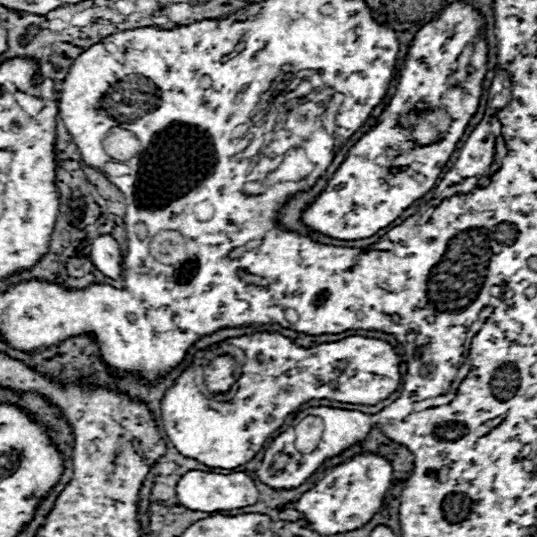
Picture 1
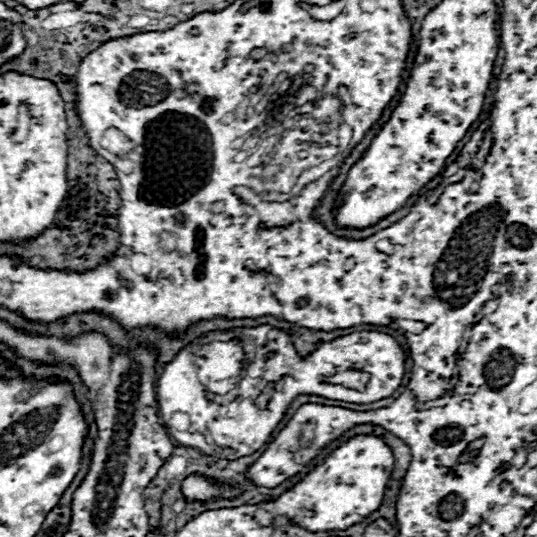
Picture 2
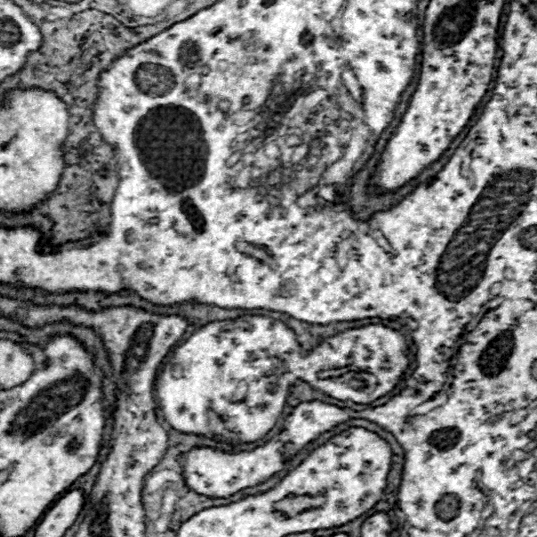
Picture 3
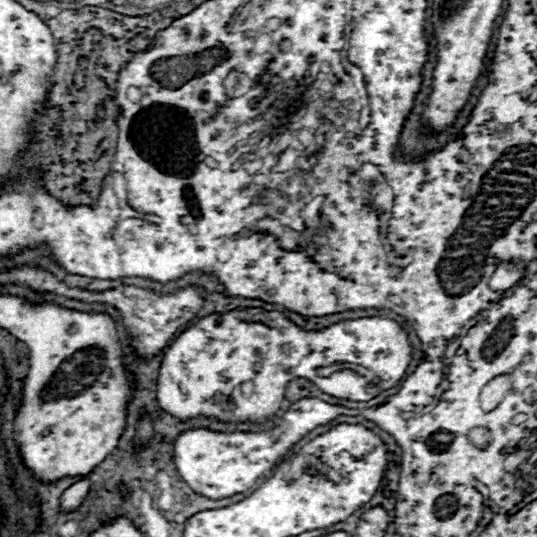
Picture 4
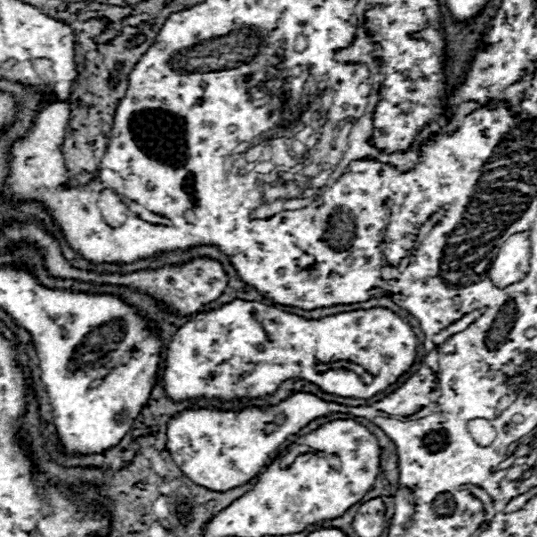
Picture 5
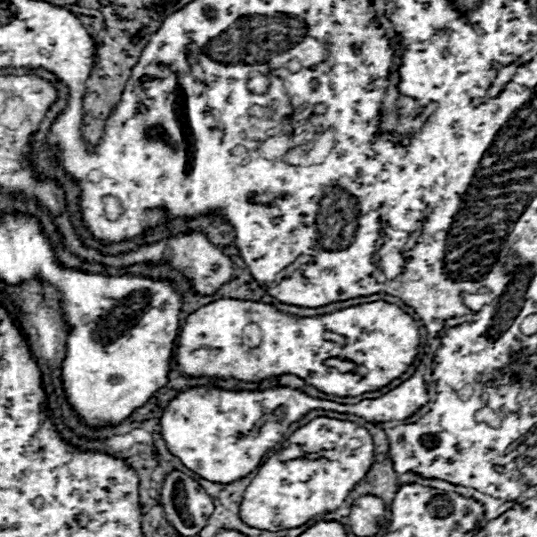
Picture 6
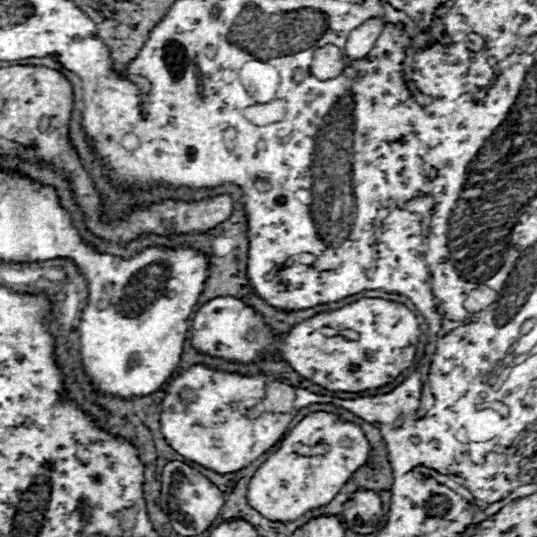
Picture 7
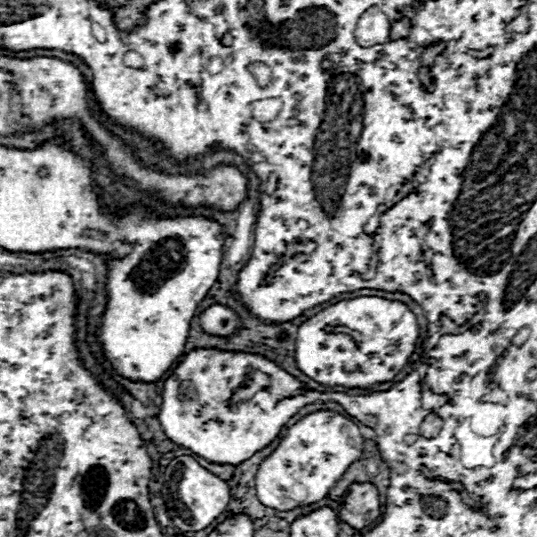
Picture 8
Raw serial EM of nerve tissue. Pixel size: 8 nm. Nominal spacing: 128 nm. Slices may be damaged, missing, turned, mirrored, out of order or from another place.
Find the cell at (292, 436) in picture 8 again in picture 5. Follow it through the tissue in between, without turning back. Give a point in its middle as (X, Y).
(283, 502)

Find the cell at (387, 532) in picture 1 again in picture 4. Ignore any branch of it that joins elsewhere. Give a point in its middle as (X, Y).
(372, 529)

